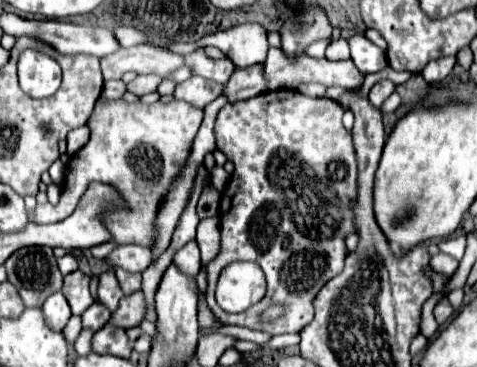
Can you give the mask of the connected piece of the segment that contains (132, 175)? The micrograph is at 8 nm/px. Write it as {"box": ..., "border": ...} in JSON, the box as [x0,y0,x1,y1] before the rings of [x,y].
{"box":[30,99,202,247],"border":[[[124,99],[98,101],[94,107],[94,113],[90,115],[90,119],[86,123],[90,129],[90,139],[76,153],[76,165],[74,165],[74,157],[68,163],[66,193],[60,197],[58,205],[46,203],[46,205],[36,207],[36,213],[30,217],[30,221],[34,221],[34,223],[58,223],[58,221],[62,221],[76,207],[86,185],[90,181],[102,181],[102,183],[114,187],[118,191],[118,195],[122,197],[122,207],[104,215],[104,227],[108,227],[112,241],[116,241],[120,245],[134,243],[134,245],[152,247],[154,237],[156,237],[158,207],[162,205],[162,199],[166,199],[166,193],[170,191],[170,185],[174,183],[174,177],[184,169],[184,165],[188,161],[188,155],[192,149],[192,139],[200,127],[200,123],[202,123],[202,109],[198,109],[186,101],[178,101],[178,99],[172,99],[168,103],[158,101],[154,105],[146,105],[142,101],[126,103]]]}

